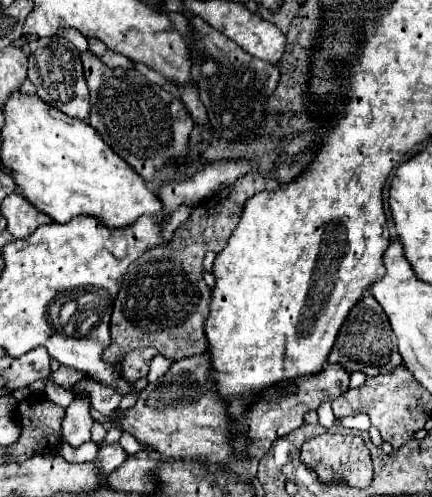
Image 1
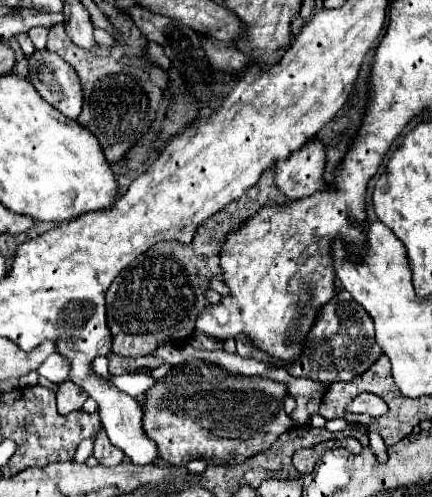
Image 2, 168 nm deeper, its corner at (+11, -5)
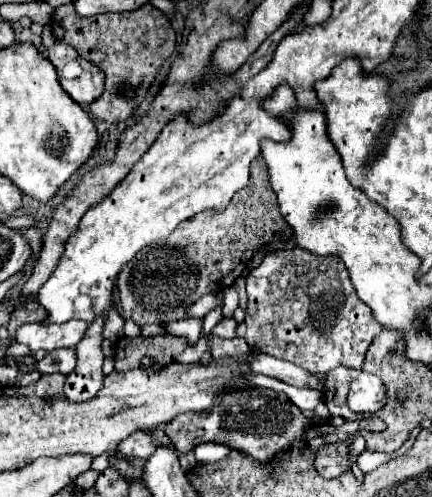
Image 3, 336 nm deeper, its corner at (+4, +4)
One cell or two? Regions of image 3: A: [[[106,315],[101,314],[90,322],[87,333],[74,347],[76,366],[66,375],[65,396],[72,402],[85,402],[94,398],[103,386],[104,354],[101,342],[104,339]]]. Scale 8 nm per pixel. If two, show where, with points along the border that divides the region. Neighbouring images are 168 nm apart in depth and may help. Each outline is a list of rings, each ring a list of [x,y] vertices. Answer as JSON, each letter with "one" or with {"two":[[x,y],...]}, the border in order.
{"A":"one"}

